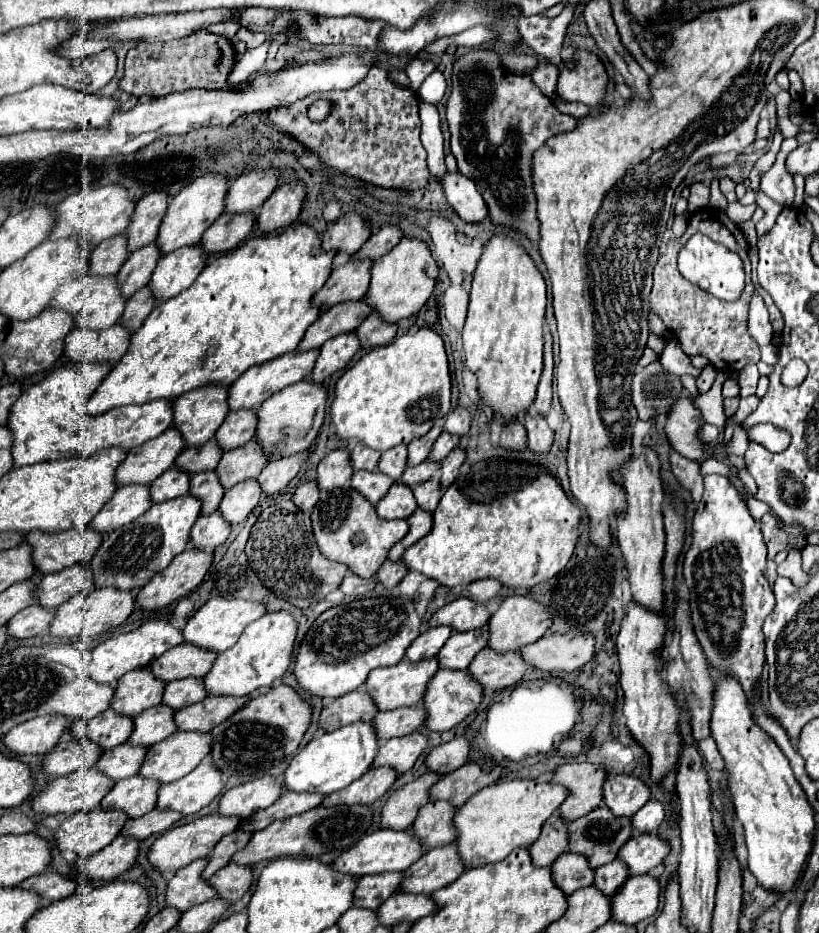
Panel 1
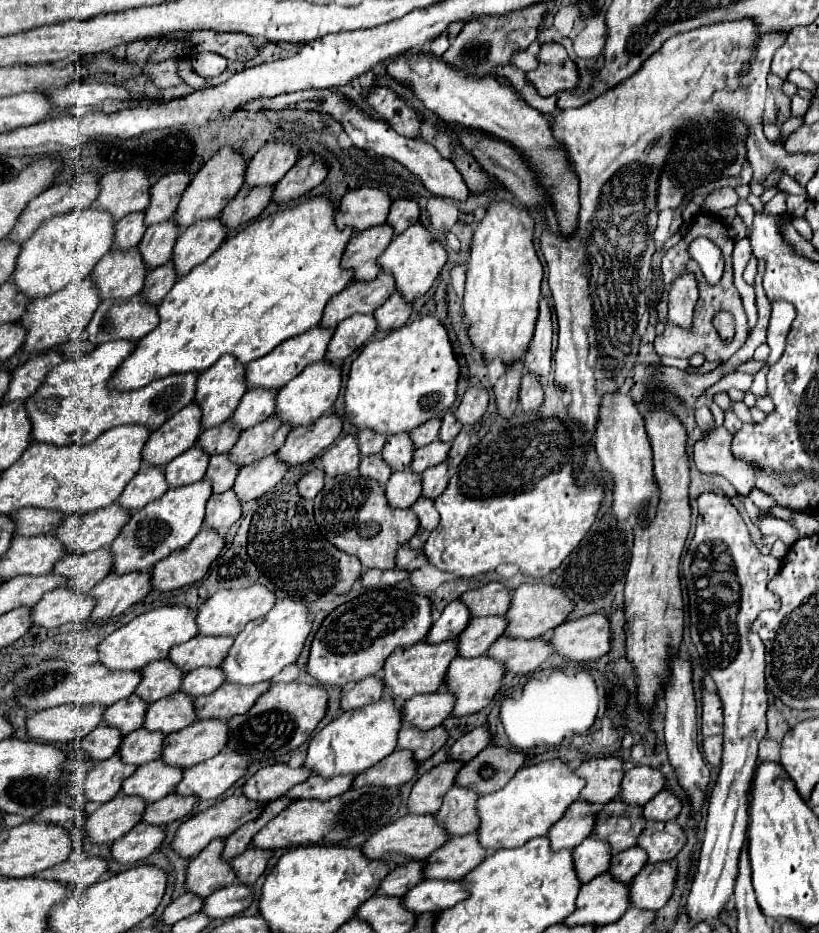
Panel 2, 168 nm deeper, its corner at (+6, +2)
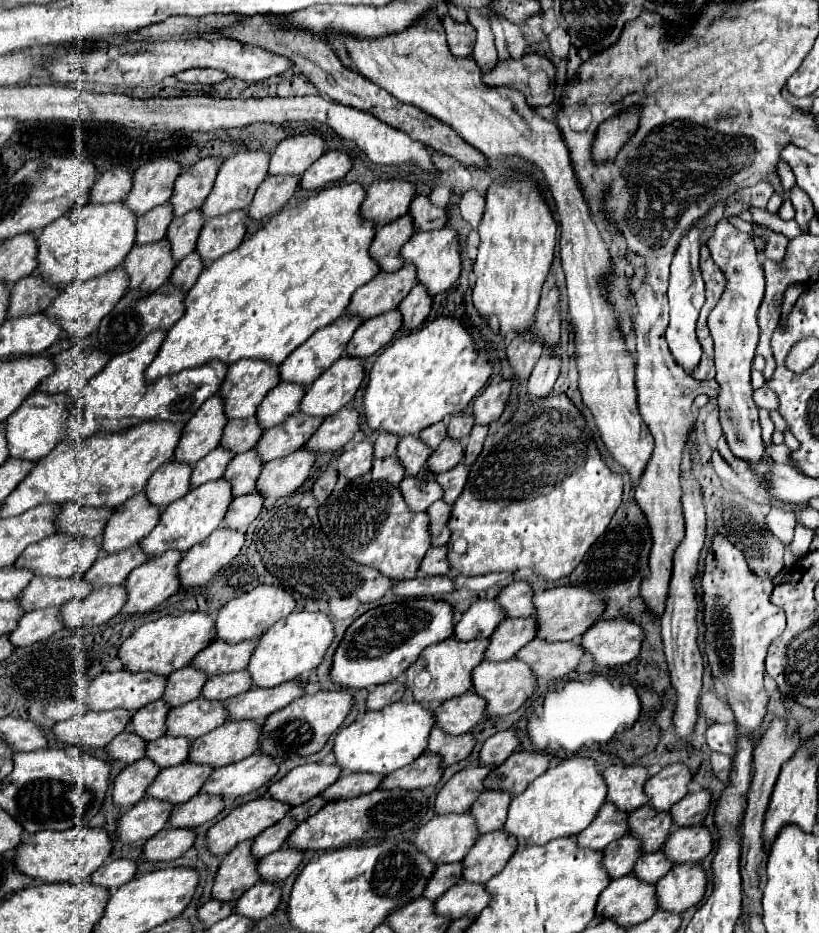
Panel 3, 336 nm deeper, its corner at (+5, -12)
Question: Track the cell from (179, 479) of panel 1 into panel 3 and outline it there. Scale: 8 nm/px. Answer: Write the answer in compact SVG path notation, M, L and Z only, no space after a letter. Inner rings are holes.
M216 447L214 451L210 451L206 457L202 457L194 465L192 477L190 477L190 487L200 487L200 485L204 485L208 481L220 479L230 459L232 459L232 453L224 451L222 447Z

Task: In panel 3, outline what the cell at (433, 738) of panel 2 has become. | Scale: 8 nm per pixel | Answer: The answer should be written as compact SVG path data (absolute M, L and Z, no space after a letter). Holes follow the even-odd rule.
M432 729L428 737L428 747L426 753L436 753L442 759L442 767L448 767L452 763L458 763L470 755L474 747L474 737L470 733L466 735L446 735L442 729Z

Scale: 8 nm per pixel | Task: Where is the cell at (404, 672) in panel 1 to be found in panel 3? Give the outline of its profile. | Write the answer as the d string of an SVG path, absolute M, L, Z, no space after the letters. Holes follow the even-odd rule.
M446 639L444 643L428 647L424 653L420 653L420 659L416 659L416 663L412 663L412 667L404 671L406 689L414 695L416 703L442 703L466 693L468 689L472 689L472 681L470 681L472 667L476 667L484 659L482 653L486 645L488 639L474 639L466 643Z

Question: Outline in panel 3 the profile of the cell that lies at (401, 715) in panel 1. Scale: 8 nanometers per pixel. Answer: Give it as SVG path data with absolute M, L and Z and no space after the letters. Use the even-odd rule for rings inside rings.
M468 691L460 697L444 701L440 707L432 709L434 727L440 727L448 735L468 733L484 713L484 699L474 691Z

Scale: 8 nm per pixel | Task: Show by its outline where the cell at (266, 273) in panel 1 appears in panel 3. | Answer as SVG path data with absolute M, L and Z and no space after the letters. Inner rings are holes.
M358 183L322 189L298 207L282 209L254 235L244 239L240 247L210 263L200 273L196 285L186 293L186 313L174 327L168 329L160 351L146 369L146 381L154 383L160 377L202 367L214 359L230 365L248 357L280 365L314 331L340 319L352 293L380 271L378 263L368 255L374 227L358 213L364 193L364 187Z

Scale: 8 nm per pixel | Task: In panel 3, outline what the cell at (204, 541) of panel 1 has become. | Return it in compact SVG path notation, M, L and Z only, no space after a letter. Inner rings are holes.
M258 493L236 497L230 503L230 507L228 507L228 511L222 519L222 525L228 527L228 529L244 531L258 517L258 513L262 509L262 503L264 503L264 499Z

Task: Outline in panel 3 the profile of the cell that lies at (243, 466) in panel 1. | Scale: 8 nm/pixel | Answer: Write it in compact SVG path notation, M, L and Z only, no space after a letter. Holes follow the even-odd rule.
M294 413L284 423L262 433L262 437L256 445L258 459L262 463L266 463L272 459L280 459L284 455L290 455L292 451L298 451L308 441L308 437L316 431L316 427L320 423L322 423L320 417Z

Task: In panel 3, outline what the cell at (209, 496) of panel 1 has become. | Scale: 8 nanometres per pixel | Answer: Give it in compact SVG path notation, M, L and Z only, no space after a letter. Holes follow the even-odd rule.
M254 449L246 451L242 455L236 455L232 459L232 463L228 463L228 467L222 475L232 485L232 497L252 493L256 477L260 475L260 469L262 469L262 463L256 459Z

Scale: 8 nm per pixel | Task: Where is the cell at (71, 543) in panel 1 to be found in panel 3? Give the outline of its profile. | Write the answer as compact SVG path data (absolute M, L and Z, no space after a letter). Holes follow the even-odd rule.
M144 493L128 499L114 509L104 531L102 531L102 551L116 553L136 545L146 537L158 523L160 509L150 507Z

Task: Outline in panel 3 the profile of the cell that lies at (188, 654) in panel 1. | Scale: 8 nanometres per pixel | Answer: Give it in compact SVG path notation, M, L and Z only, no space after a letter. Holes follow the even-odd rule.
M220 639L210 643L196 659L192 659L190 667L196 667L198 671L204 671L206 675L220 675L220 673L232 673L242 671L248 665L248 657L252 655L256 647L256 641L242 641L236 645L228 645Z

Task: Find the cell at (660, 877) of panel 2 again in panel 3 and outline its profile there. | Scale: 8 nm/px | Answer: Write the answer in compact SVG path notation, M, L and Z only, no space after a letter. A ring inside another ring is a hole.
M698 863L674 865L664 879L656 883L656 903L660 911L674 915L696 905L706 891L706 873Z

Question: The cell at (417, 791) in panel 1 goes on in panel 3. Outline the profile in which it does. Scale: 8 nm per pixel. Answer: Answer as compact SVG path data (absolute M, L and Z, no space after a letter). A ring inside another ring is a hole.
M468 767L452 775L446 785L438 791L434 801L436 815L448 813L466 813L476 797L484 791L482 779L490 773L492 767Z

